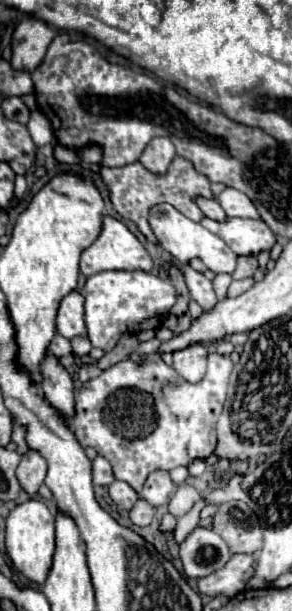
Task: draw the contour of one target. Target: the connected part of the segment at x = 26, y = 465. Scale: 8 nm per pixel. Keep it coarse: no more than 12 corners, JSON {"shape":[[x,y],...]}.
{"shape":[[37,450],[21,456],[17,466],[23,490],[35,494],[47,476],[45,458]]}

